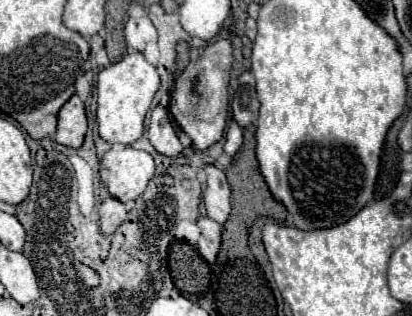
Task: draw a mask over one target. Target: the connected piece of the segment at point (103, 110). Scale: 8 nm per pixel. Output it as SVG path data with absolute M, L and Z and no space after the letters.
M128 53L124 59L118 63L102 69L98 73L98 83L96 83L96 93L98 93L98 109L96 109L96 119L98 119L98 133L100 137L114 145L132 145L138 141L144 133L144 117L152 105L154 93L160 87L160 77L154 65L150 65L142 53Z

